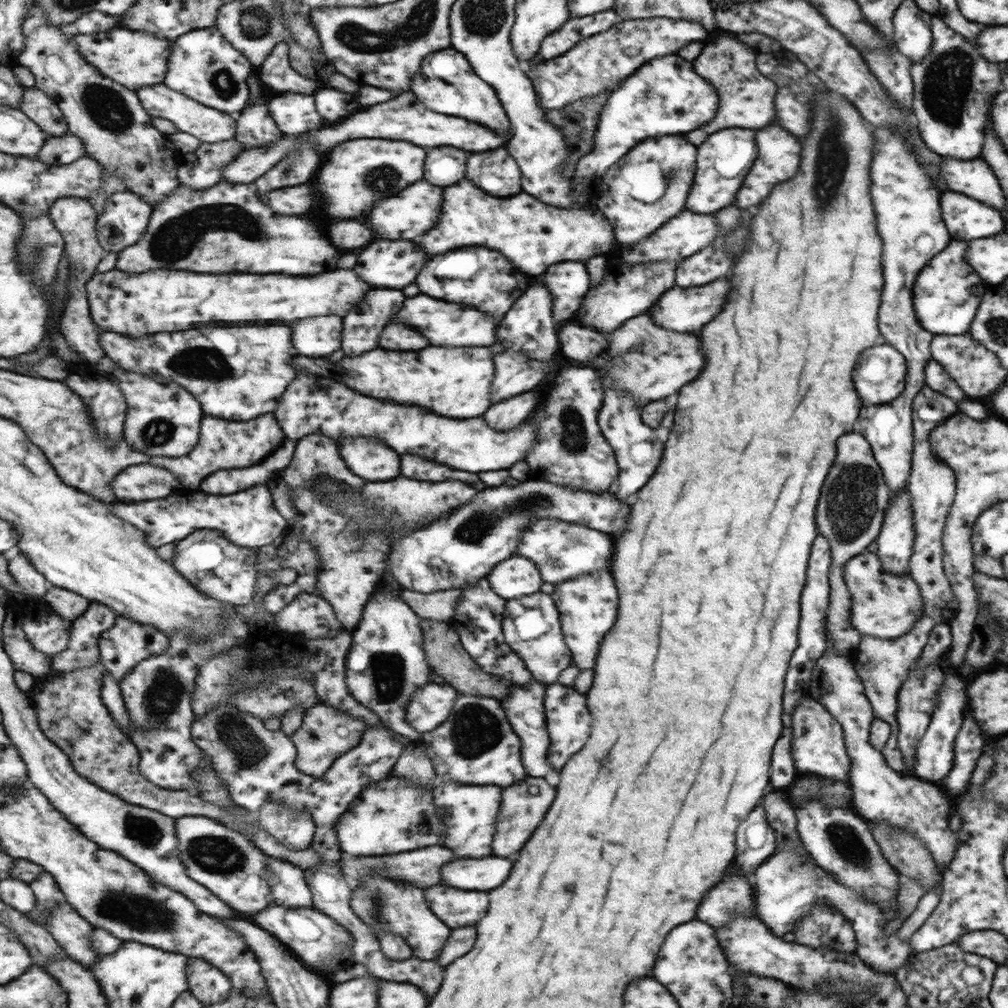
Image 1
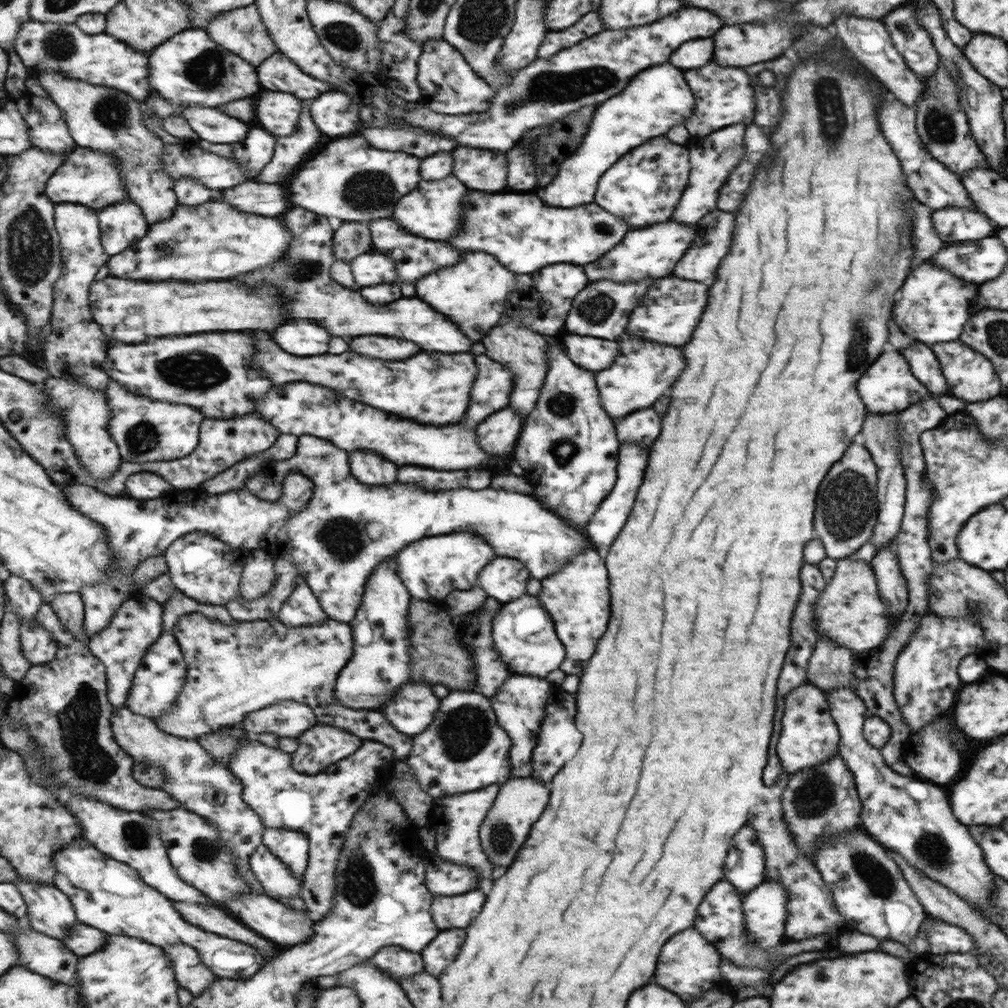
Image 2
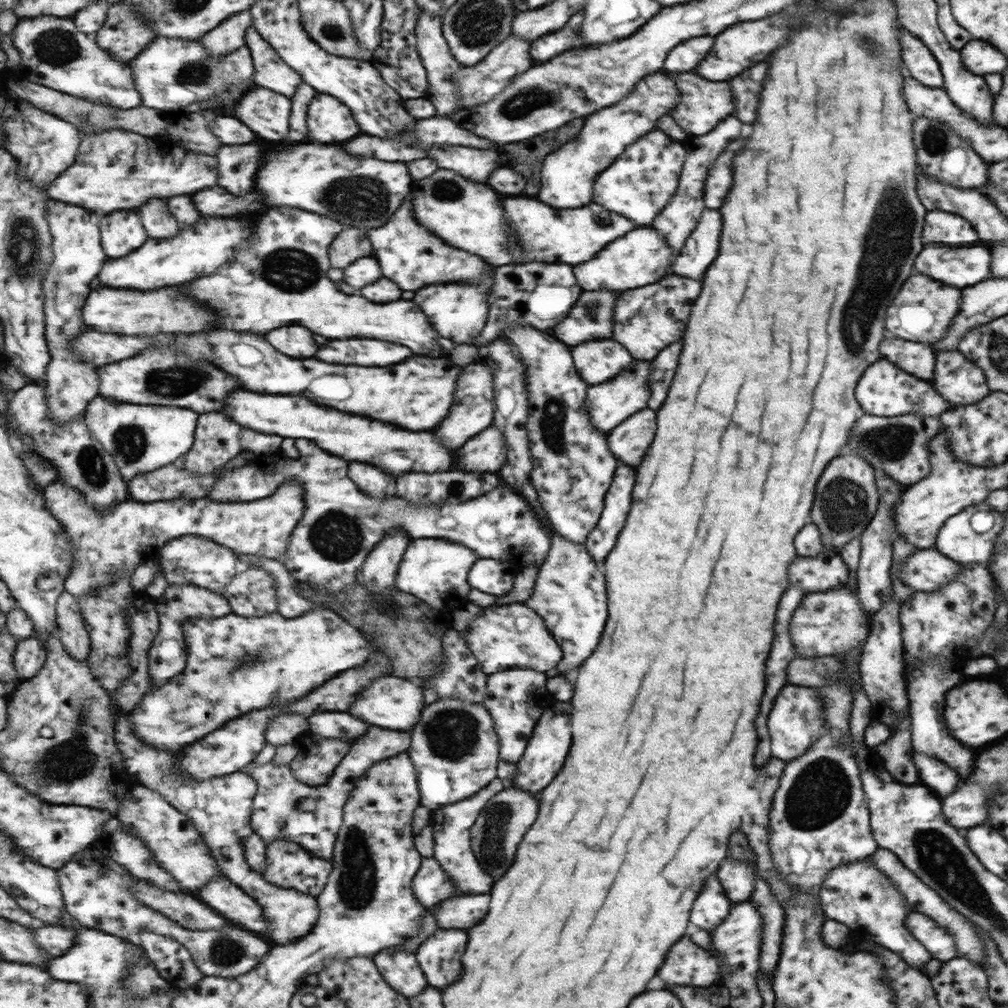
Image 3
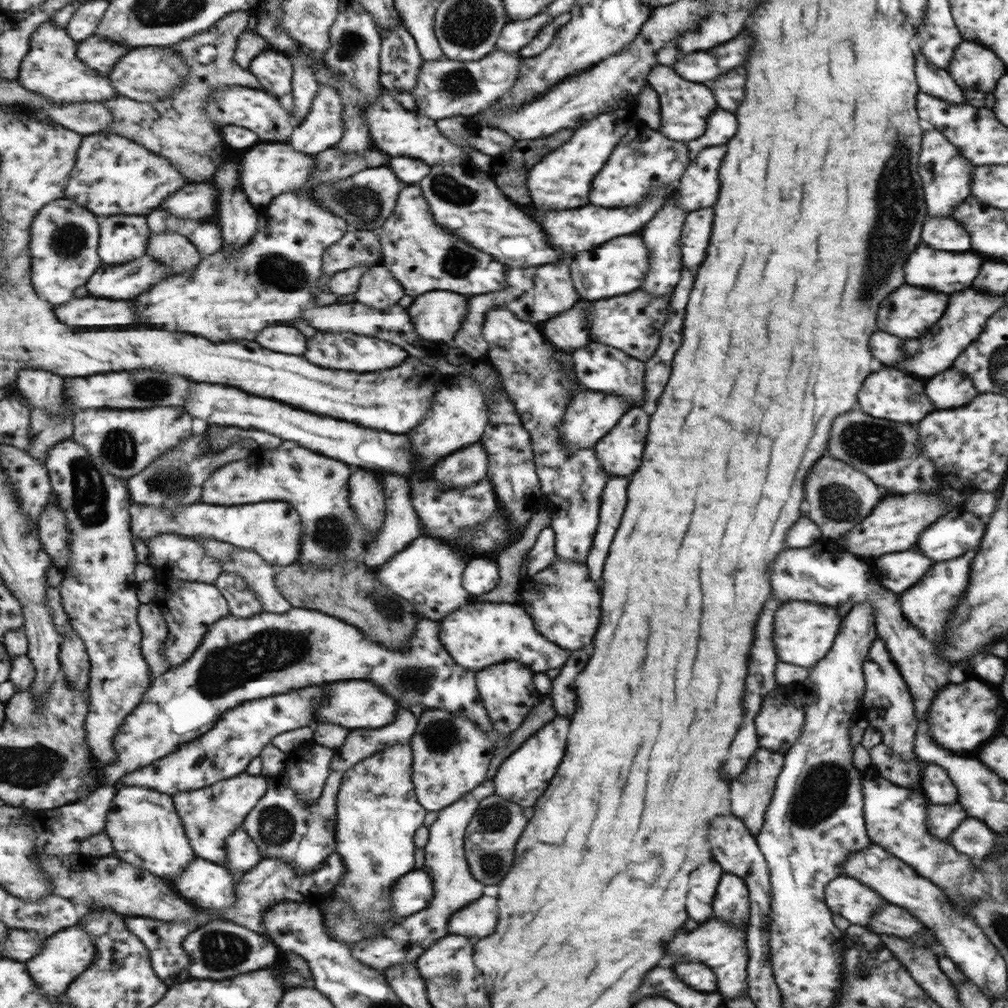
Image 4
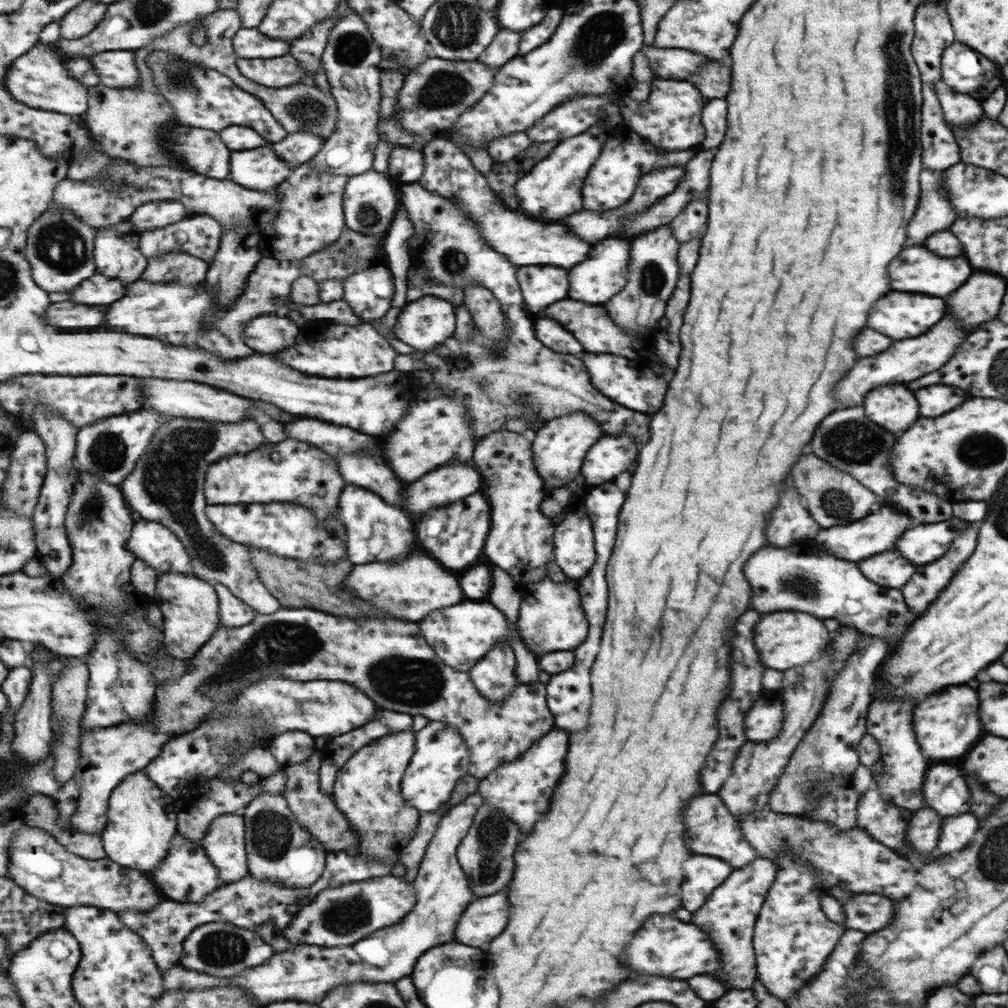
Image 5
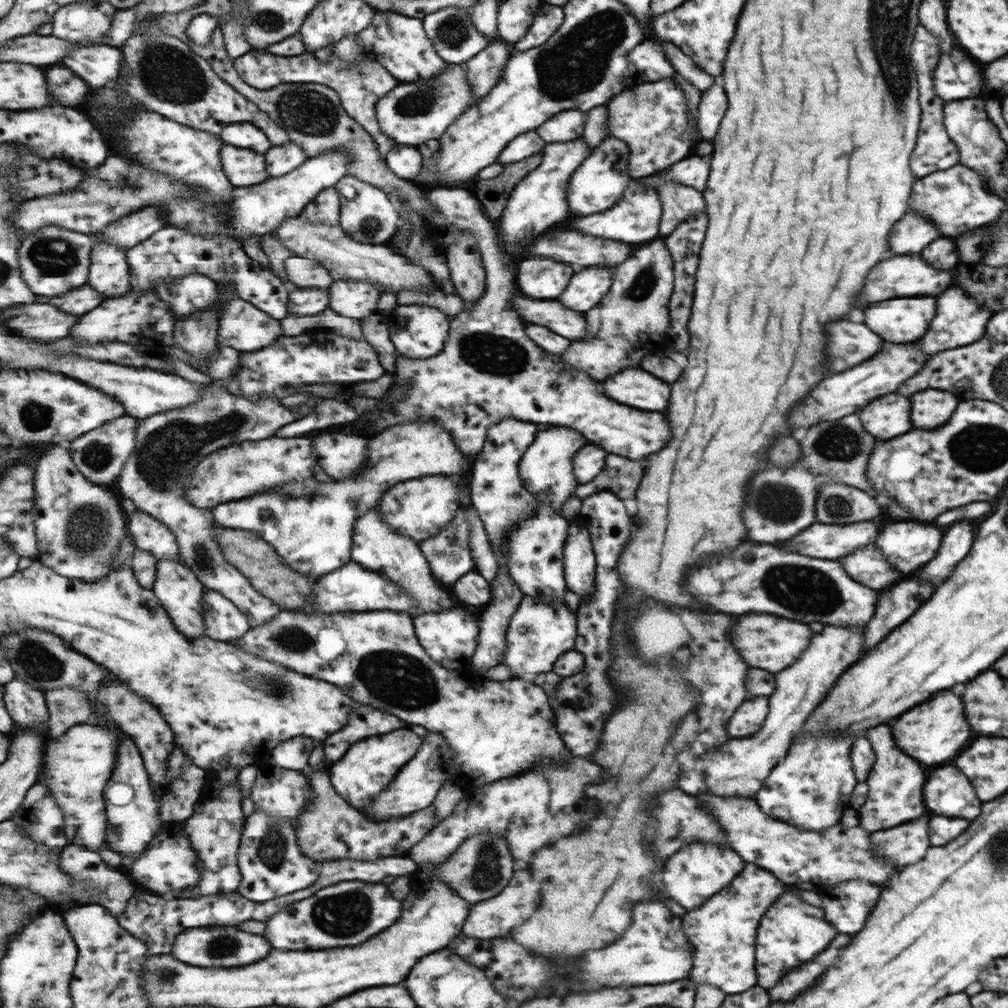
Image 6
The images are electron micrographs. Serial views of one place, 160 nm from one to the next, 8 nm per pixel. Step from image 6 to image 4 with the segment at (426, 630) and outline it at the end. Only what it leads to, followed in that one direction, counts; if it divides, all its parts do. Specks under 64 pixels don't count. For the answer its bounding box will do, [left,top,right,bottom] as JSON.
[438,602,570,673]

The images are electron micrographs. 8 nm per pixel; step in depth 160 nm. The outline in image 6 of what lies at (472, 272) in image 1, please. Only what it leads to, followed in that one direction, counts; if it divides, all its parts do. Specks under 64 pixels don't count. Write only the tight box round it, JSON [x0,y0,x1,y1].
[391,305,451,360]

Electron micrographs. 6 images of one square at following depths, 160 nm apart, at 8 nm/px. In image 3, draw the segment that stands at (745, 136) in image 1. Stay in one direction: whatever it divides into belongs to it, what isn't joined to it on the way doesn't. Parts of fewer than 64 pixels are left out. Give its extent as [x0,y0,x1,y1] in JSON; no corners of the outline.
[649,118,741,259]

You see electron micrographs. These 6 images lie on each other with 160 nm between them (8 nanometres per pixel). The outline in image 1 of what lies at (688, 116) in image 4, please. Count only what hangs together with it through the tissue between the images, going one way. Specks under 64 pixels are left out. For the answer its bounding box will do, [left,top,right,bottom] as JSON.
[683,36,775,145]

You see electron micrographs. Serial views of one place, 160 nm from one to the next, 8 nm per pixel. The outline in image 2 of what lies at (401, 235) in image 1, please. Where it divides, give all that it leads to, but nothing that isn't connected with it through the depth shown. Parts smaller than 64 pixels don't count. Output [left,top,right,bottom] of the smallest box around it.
[392,175,469,241]

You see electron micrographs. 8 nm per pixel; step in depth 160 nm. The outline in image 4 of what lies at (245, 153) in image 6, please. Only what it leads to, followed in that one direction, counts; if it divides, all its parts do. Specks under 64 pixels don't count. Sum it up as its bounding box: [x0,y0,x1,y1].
[241,143,316,210]

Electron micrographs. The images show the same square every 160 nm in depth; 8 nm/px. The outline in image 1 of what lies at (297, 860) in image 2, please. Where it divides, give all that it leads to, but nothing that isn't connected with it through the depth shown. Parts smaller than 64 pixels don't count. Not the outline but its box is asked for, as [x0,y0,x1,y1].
[259,800,316,848]

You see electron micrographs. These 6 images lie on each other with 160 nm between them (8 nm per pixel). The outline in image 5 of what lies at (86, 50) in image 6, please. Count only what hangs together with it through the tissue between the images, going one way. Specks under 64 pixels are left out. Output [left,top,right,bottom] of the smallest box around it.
[92,49,139,88]

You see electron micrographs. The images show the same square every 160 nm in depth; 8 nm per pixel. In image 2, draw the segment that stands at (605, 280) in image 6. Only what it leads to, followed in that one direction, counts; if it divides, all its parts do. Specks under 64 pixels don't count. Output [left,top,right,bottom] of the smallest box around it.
[582,220,695,282]

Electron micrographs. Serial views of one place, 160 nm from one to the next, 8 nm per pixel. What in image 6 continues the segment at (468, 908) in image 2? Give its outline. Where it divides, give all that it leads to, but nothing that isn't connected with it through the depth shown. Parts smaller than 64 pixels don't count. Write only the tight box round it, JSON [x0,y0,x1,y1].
[465,870,541,940]

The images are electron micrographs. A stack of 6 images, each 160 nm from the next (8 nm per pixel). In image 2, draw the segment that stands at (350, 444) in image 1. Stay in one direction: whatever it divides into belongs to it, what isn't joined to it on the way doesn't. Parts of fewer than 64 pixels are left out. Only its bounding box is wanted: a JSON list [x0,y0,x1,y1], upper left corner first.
[350,452,397,486]

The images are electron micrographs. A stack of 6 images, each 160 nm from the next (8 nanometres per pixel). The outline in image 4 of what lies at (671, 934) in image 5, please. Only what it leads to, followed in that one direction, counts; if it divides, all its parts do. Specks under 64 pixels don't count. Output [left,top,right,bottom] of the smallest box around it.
[665,919,748,999]

